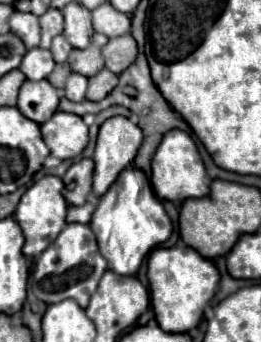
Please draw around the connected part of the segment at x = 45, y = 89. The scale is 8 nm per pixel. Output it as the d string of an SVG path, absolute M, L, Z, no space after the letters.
M47 79L25 81L21 85L17 109L35 123L45 123L45 119L49 119L57 111L57 105L59 91Z

